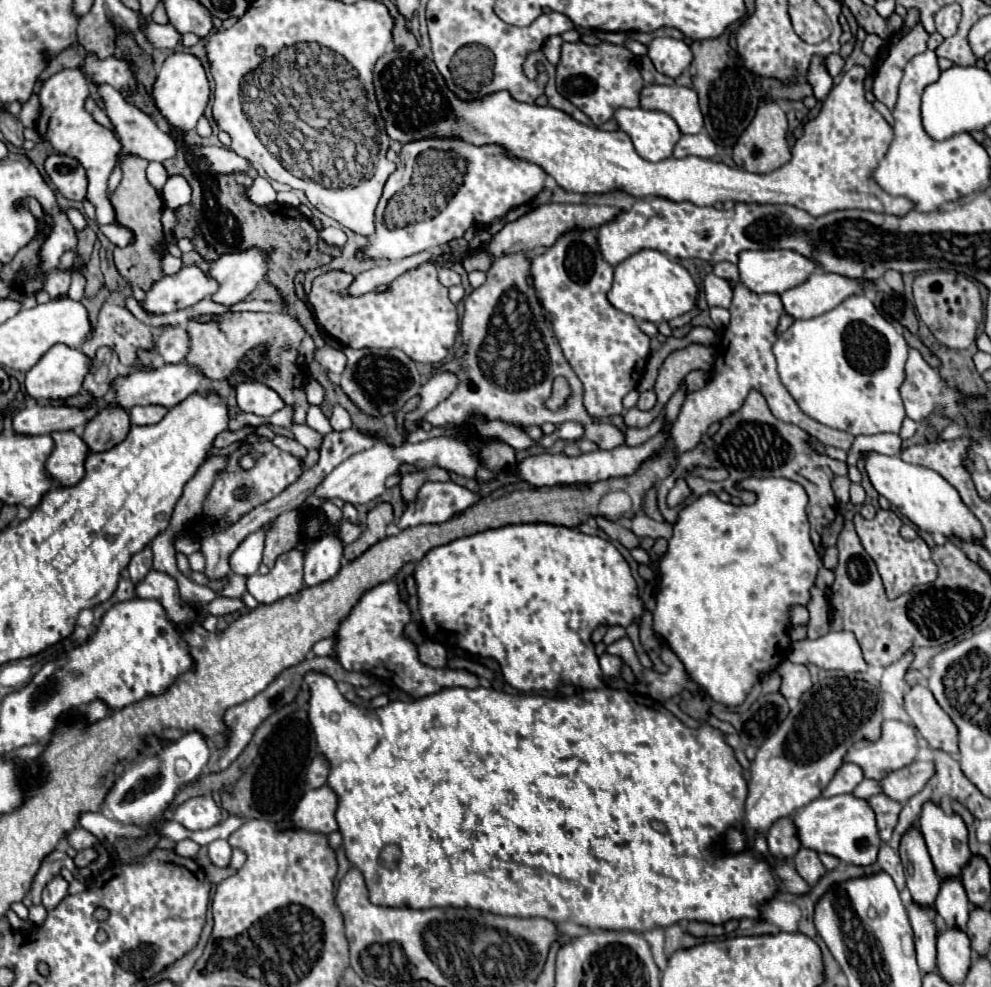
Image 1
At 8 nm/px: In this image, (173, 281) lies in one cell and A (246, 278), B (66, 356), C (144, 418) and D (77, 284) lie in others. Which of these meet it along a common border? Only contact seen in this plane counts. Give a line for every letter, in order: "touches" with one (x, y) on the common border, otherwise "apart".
A: touches (216, 281)
B: apart
C: apart
D: apart

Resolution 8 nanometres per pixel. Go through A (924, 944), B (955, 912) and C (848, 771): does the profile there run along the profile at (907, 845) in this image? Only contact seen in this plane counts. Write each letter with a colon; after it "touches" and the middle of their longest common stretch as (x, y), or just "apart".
A: touches (921, 905)
B: touches (937, 893)
C: apart

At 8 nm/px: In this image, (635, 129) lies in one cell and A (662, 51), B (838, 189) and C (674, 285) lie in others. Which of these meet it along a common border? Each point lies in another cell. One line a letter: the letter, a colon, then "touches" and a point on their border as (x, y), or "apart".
A: apart
B: touches (638, 152)
C: apart

